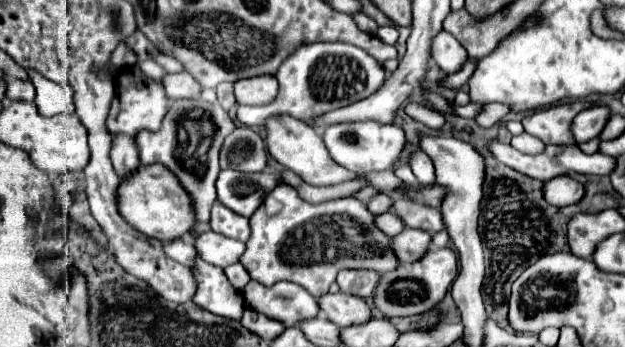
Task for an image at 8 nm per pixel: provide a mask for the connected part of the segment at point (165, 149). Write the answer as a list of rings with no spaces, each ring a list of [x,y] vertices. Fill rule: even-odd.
[[[176,99],[170,101],[168,113],[164,115],[162,127],[158,131],[142,129],[136,133],[136,145],[140,151],[140,163],[164,163],[178,179],[190,177],[190,199],[196,215],[196,225],[190,231],[190,237],[196,239],[202,231],[198,227],[210,221],[210,209],[216,201],[216,177],[218,177],[218,157],[224,139],[238,129],[238,123],[218,103],[194,101],[194,99]]]

